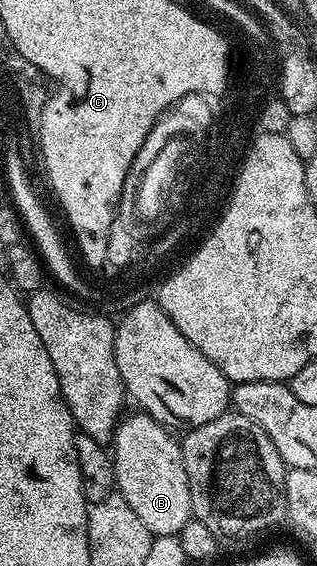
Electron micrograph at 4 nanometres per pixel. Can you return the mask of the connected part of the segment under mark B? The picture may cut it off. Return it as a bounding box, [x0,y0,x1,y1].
[111,413,193,536]

